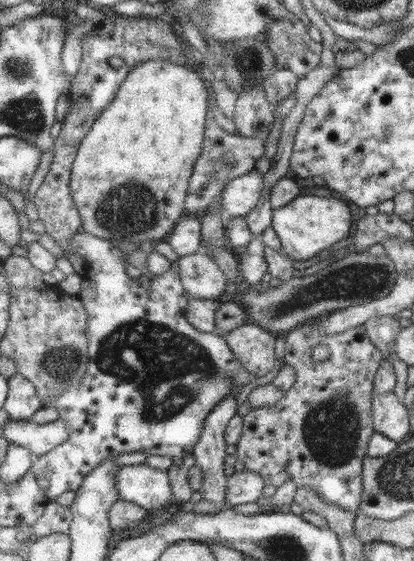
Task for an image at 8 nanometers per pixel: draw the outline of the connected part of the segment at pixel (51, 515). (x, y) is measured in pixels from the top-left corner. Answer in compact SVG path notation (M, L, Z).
M48 500L44 513L30 527L35 538L50 534L68 534L72 521L70 506L61 506L54 500Z

